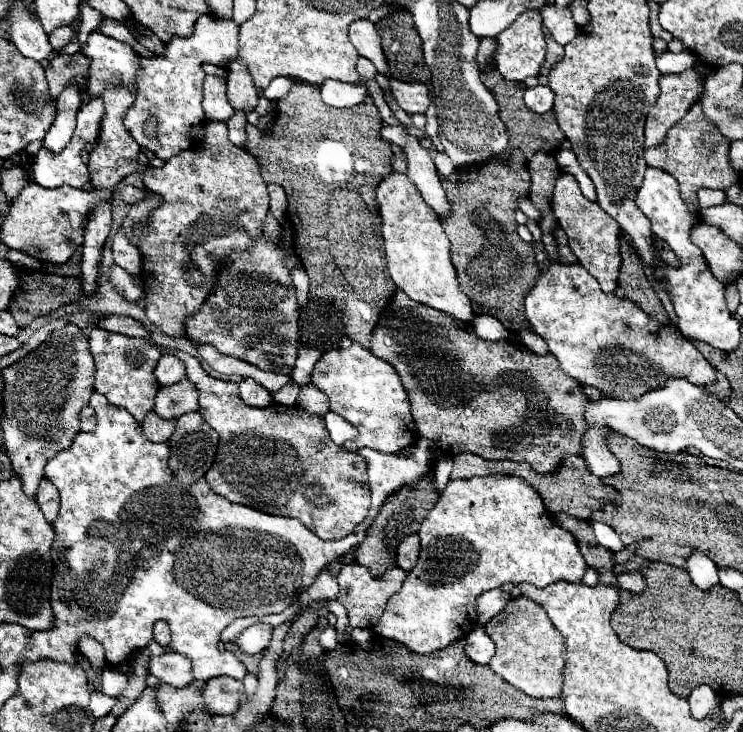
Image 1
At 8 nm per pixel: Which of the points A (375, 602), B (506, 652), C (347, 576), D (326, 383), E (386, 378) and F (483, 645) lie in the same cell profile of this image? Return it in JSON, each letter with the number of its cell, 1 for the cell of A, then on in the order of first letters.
{"A":1,"B":2,"C":1,"D":3,"E":3,"F":4}

